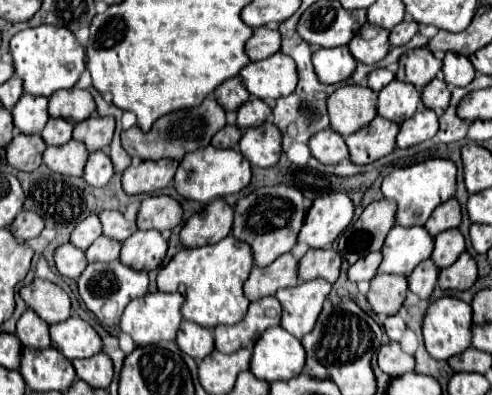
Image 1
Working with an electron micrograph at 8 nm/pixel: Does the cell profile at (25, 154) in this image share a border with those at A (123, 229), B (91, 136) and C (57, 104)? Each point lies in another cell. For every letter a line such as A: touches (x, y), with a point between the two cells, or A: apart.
A: apart
B: apart
C: apart

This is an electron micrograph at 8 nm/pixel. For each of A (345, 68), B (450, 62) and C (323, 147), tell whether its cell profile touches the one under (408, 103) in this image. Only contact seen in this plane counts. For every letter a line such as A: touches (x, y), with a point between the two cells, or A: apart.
A: apart
B: apart
C: apart

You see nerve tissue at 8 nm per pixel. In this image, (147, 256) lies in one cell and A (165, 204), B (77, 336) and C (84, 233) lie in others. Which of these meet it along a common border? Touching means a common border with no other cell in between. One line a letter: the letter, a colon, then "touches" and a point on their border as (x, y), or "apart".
A: touches (150, 228)
B: apart
C: apart

